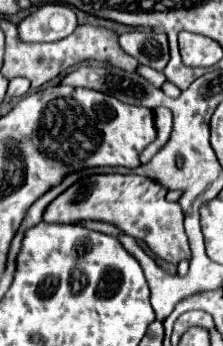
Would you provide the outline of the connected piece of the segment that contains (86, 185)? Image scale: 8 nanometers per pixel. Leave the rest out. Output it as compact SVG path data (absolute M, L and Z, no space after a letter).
M99 174L78 179L74 185L70 185L64 193L60 193L44 211L42 221L46 223L76 223L82 219L92 219L92 221L106 221L118 225L126 235L132 235L134 239L144 241L158 257L178 263L180 259L190 259L190 247L188 247L188 237L182 227L182 211L178 202L169 202L164 199L166 189L156 185L152 179L136 174Z

